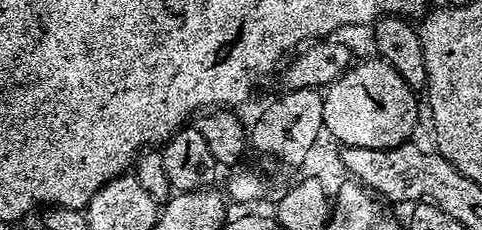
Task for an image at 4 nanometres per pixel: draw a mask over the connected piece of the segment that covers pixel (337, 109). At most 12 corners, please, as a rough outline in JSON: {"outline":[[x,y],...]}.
{"outline":[[385,60],[353,63],[324,92],[344,148],[413,139],[417,93]]}

